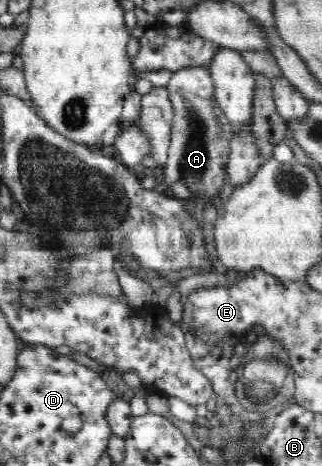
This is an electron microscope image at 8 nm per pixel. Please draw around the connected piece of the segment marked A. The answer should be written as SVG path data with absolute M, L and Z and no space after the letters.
M209 66L183 68L171 76L166 85L170 102L174 108L171 121L171 138L168 144L168 158L163 165L164 181L169 187L182 181L188 191L193 191L199 199L207 201L217 197L225 185L225 163L229 163L229 143L223 137L219 121L213 111L213 78Z

